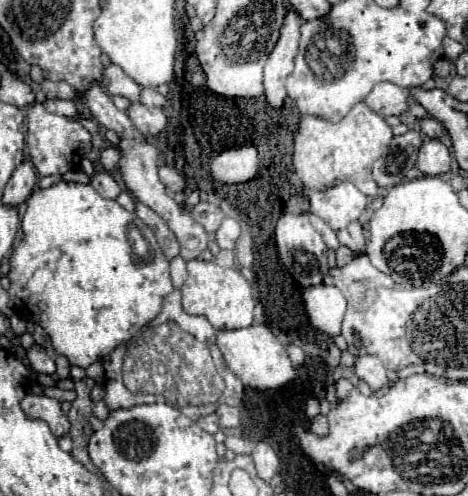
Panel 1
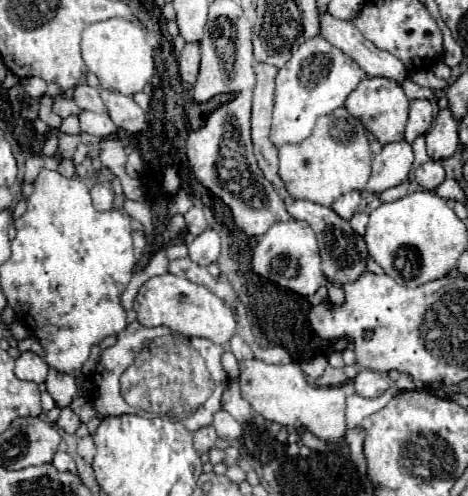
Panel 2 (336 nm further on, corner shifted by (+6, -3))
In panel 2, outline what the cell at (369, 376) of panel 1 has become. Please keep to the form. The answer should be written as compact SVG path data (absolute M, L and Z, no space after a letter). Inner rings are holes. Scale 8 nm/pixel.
M363 369L355 379L353 379L353 385L355 385L355 393L361 395L361 397L379 397L381 393L387 391L389 387L389 377L385 373L377 373L377 371L369 371L369 369Z

